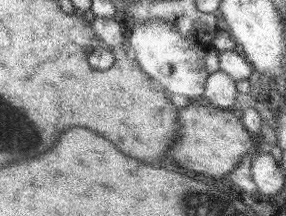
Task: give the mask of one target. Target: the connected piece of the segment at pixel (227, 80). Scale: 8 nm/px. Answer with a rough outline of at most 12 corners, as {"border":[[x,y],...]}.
{"border":[[221,69],[208,74],[202,101],[234,110],[236,81]]}

